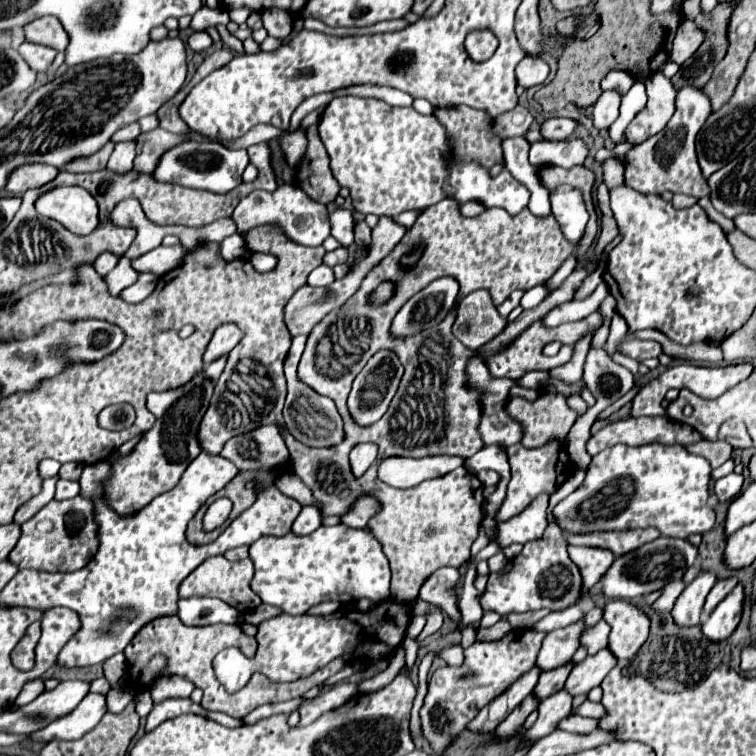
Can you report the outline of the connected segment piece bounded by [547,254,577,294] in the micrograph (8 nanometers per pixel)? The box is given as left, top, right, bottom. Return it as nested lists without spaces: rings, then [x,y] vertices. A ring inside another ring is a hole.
[[[575,254],[570,255],[555,274],[547,281],[549,294],[555,291],[560,284],[573,272],[577,265],[577,257]]]

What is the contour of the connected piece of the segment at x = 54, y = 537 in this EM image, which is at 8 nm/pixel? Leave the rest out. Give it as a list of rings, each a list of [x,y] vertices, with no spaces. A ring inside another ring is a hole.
[[[73,497],[67,501],[49,501],[35,517],[21,525],[21,539],[17,541],[15,549],[11,551],[9,559],[19,569],[37,569],[37,571],[77,571],[83,569],[99,549],[99,537],[95,523],[95,507],[87,497]],[[39,521],[51,521],[51,533],[39,533]]]

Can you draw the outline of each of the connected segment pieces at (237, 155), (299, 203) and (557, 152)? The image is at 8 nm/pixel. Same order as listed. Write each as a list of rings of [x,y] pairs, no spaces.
[[[183,143],[167,151],[155,169],[155,179],[193,189],[207,189],[213,193],[229,193],[243,183],[241,175],[249,165],[245,149],[227,149],[219,143]]]
[[[279,185],[273,193],[267,193],[267,191],[249,193],[235,207],[233,221],[237,223],[237,229],[241,235],[245,235],[249,229],[257,225],[279,225],[291,241],[305,247],[319,247],[331,235],[327,207],[309,199],[297,185]]]
[[[565,139],[565,141],[541,141],[541,143],[531,143],[529,149],[529,161],[535,167],[543,165],[559,165],[563,169],[571,169],[575,165],[583,165],[589,155],[589,149],[581,139]]]

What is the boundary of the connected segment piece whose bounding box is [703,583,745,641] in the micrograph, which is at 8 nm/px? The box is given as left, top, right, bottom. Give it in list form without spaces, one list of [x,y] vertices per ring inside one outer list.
[[[739,583],[711,613],[711,617],[703,623],[703,635],[711,641],[723,641],[727,639],[739,619],[741,619],[741,611],[743,611],[743,601],[745,601],[745,591],[743,585]]]

